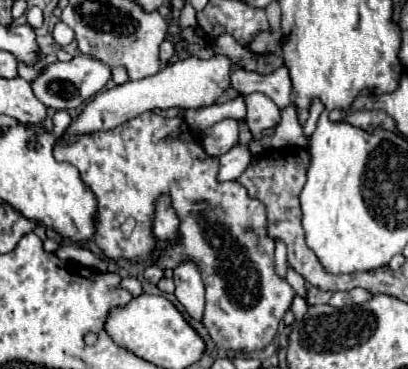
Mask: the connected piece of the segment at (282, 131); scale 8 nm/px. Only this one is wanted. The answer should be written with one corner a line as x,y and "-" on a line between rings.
312,99
308,111
310,117
304,121
304,125
298,119
298,107
292,103
284,109
280,109
280,123
276,127
264,129
262,137
256,139
252,137
248,143
248,149
252,155
260,155
266,149
282,149
286,145
296,145
296,147
308,147
310,145
310,135
316,129
316,121
324,111
324,103
320,99

